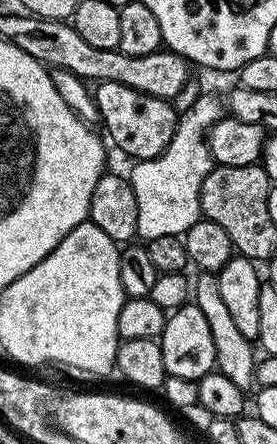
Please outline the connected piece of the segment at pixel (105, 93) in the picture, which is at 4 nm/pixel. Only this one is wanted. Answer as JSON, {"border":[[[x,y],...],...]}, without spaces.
{"border":[[[121,82],[96,83],[93,95],[99,111],[101,127],[103,126],[111,135],[110,143],[121,147],[135,161],[153,159],[161,155],[169,146],[179,120],[172,101],[153,98],[129,86],[121,86]]]}

